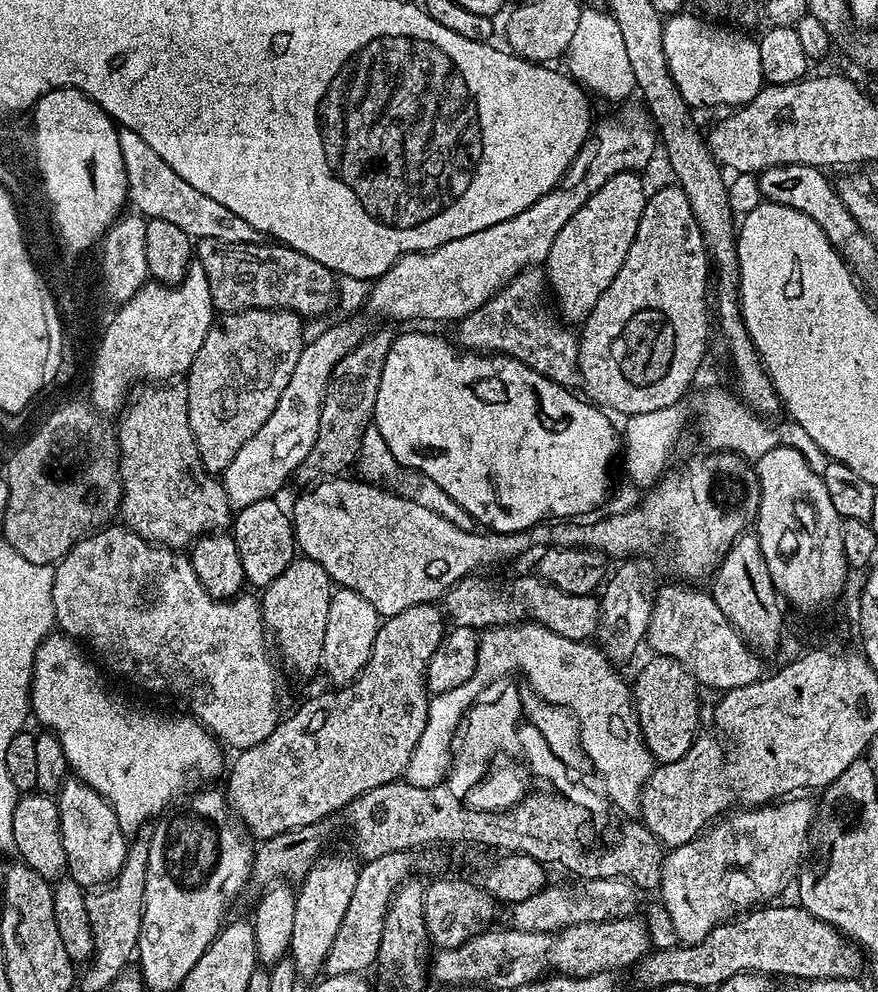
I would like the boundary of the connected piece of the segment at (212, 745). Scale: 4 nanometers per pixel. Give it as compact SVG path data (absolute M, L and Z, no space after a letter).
M59 630L44 637L44 641L36 647L32 667L30 712L35 719L37 716L44 723L41 725L47 731L56 735L58 742L62 742L66 762L75 779L86 782L104 796L114 814L118 814L118 826L122 826L125 834L136 834L143 829L140 827L148 819L151 821L159 817L185 790L201 782L211 781L208 780L211 776L218 775L220 771L221 775L225 771L226 760L224 764L224 756L220 753L222 745L191 714L167 716L164 712L151 712L150 709L111 692L100 677L101 669L95 663L92 665L84 657L83 651L85 649L73 637L66 636Z

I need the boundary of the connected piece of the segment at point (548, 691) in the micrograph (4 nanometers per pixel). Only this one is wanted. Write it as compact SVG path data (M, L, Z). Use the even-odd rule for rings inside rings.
M532 621L483 629L477 639L475 674L453 690L435 693L429 699L425 729L411 755L405 781L418 787L441 785L451 765L450 740L468 709L493 682L503 681L516 670L525 669L535 695L574 714L580 727L580 747L584 749L587 763L596 767L607 799L622 811L630 812L626 814L635 813L640 792L652 773L654 759L640 732L629 681L616 673L617 665L593 644L562 638L562 634L554 634Z

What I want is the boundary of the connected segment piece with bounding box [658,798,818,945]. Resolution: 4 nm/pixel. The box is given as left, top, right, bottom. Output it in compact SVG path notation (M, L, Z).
M784 798L779 802L740 810L737 816L729 815L713 823L695 840L671 849L665 855L664 864L661 866L658 895L660 894L664 912L672 923L672 932L677 936L675 939L681 945L700 943L725 918L735 917L753 906L771 901L771 896L778 895L783 890L784 883L792 875L792 879L797 875L801 867L800 855L804 852L804 843L807 840L809 843L810 833L818 816L817 805L815 808L810 801L800 799L804 798Z

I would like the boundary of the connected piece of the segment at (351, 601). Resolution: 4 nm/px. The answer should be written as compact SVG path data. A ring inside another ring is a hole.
M337 587L332 594L330 602L330 615L326 617L326 642L322 646L323 675L337 680L337 685L343 686L359 676L361 670L368 665L370 650L374 646L374 638L378 634L382 617L362 594L349 588Z

